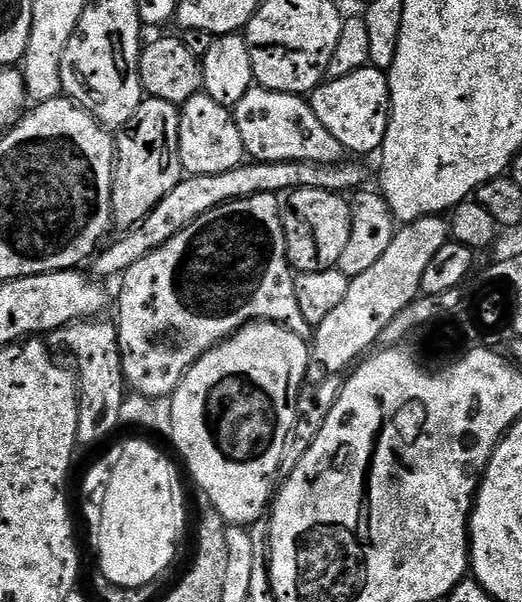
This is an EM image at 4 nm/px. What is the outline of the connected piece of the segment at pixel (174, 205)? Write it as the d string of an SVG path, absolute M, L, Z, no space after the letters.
M245 161L241 163L239 167L230 169L226 173L188 175L187 177L181 178L180 183L174 185L174 189L170 189L170 193L166 193L166 197L162 197L162 201L158 201L158 205L154 205L154 209L141 223L137 223L134 227L127 228L127 230L121 234L124 235L121 239L114 240L108 248L105 246L103 250L95 256L94 264L96 263L97 271L95 271L95 274L97 276L123 276L124 272L130 269L130 265L142 261L142 257L146 257L154 249L166 245L166 241L170 241L170 237L182 233L182 229L186 229L186 225L198 221L198 217L202 217L202 213L210 213L210 209L218 209L222 205L226 205L235 199L249 199L252 195L279 196L281 194L280 191L284 191L283 193L291 193L293 191L299 191L301 187L305 187L306 189L335 191L337 193L355 192L357 189L365 186L364 167L360 163L348 162L349 161L344 161L339 165L321 165L318 163L295 163L294 161L286 161L285 163L257 163L255 161Z

